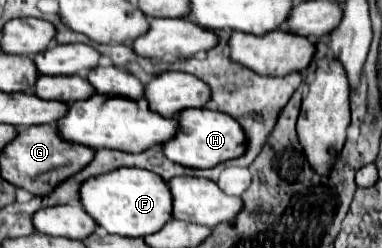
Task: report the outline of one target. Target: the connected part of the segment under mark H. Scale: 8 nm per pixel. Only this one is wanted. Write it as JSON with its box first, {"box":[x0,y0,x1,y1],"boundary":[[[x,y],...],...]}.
{"box":[164,108,246,168],"boundary":[[[196,108],[184,110],[178,114],[178,134],[176,138],[164,144],[164,154],[168,160],[188,166],[188,168],[210,168],[220,162],[240,158],[246,152],[246,132],[244,128],[230,116],[218,110]]]}

